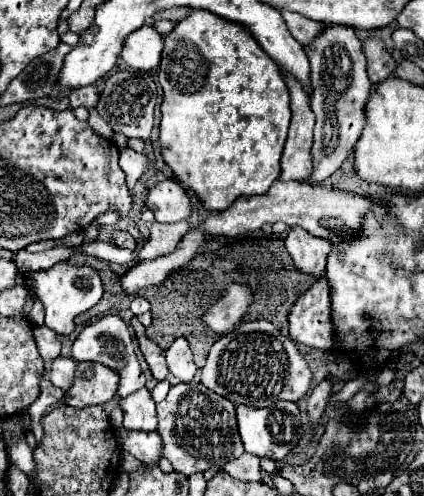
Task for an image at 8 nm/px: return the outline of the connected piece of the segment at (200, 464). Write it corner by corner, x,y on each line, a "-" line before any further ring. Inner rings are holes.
200,381
172,385
166,399
158,403
158,433
164,441
164,457
184,477
208,469
222,469
228,461
244,453
238,437
236,405
212,393

